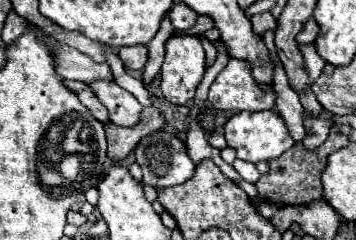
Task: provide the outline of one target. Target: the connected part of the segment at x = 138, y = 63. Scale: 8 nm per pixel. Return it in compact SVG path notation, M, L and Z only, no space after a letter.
M127 46L119 50L119 58L123 60L127 70L141 70L147 62L147 48L145 46Z

